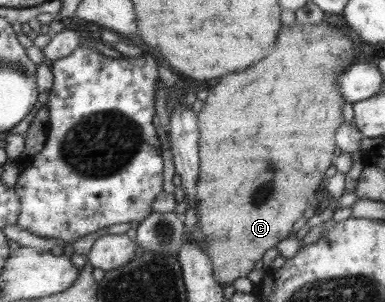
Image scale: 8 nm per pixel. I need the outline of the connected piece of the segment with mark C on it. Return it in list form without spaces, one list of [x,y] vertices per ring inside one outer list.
[[[323,22],[319,25],[295,23],[292,29],[286,27],[284,33],[280,33],[276,49],[264,57],[264,61],[252,65],[248,71],[230,73],[224,79],[220,77],[210,91],[204,109],[197,115],[202,163],[196,185],[196,209],[198,225],[206,237],[206,255],[221,286],[248,277],[264,253],[288,237],[294,223],[308,209],[308,201],[316,199],[322,177],[338,153],[335,136],[344,125],[342,105],[348,99],[340,85],[336,85],[336,77],[348,71],[352,59],[354,43],[340,29]]]

